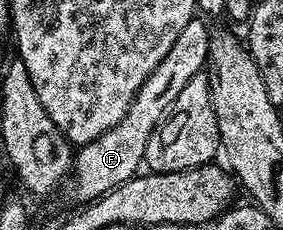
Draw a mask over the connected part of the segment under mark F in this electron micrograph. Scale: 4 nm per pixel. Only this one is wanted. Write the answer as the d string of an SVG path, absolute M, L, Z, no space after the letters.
M193 19L182 27L182 32L178 39L170 46L170 51L166 51L166 59L150 71L146 83L134 95L126 115L110 127L98 139L94 139L88 145L79 146L74 153L74 178L76 182L72 185L72 193L80 200L80 203L87 203L96 200L97 197L104 196L111 189L116 189L122 183L126 183L130 178L137 176L144 165L146 155L146 143L150 143L150 135L158 127L168 108L178 99L178 91L194 79L205 68L208 60L208 47L210 45L209 22L204 19Z

